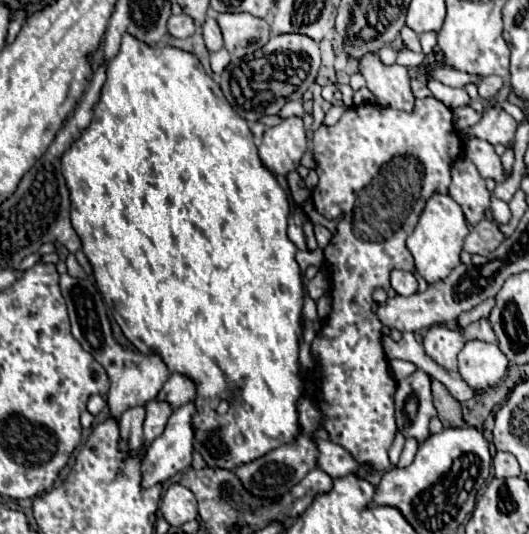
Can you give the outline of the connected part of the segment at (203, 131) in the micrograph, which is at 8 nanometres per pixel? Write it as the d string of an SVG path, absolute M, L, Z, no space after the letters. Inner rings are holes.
M123 34L117 56L105 60L103 64L107 80L101 88L99 102L93 106L93 120L61 156L61 172L71 196L71 224L83 242L83 254L93 268L97 288L105 304L111 308L113 318L121 326L125 338L139 352L159 352L171 372L187 374L199 384L195 398L195 450L205 458L207 466L235 470L241 462L251 462L273 448L289 444L297 438L299 430L295 400L301 396L297 352L301 334L299 318L303 308L303 284L299 266L295 262L297 248L287 238L289 200L277 178L263 168L247 122L227 104L219 84L205 72L195 54L175 46L149 46L131 34ZM221 398L229 400L231 404L227 416L219 416L215 412Z

